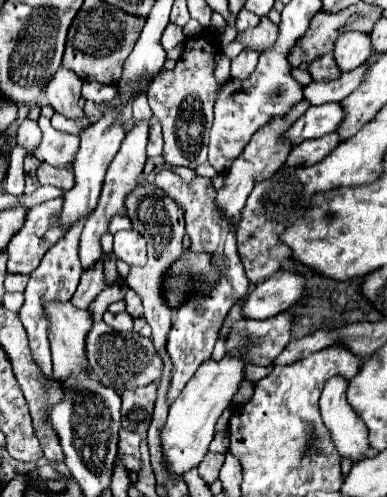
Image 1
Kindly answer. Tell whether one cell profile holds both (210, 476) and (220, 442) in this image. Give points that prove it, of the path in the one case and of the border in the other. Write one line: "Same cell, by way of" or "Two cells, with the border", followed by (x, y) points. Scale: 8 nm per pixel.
Two cells, with the border (208, 451), (214, 453), (221, 453), (225, 455)

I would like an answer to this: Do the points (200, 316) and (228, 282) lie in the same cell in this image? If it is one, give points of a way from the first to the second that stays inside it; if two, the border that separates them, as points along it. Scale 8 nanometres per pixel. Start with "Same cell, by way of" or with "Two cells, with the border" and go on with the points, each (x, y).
Same cell, by way of (209, 305)

